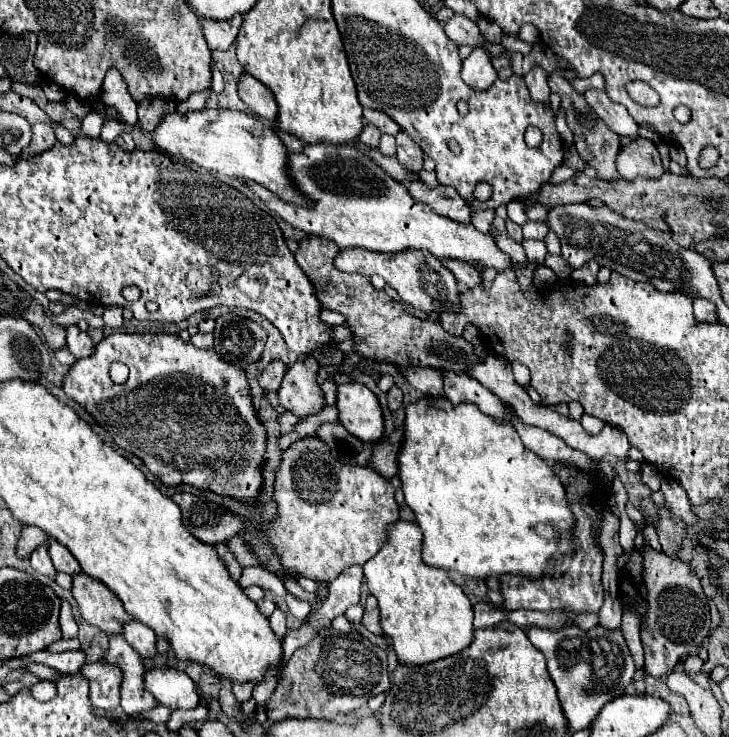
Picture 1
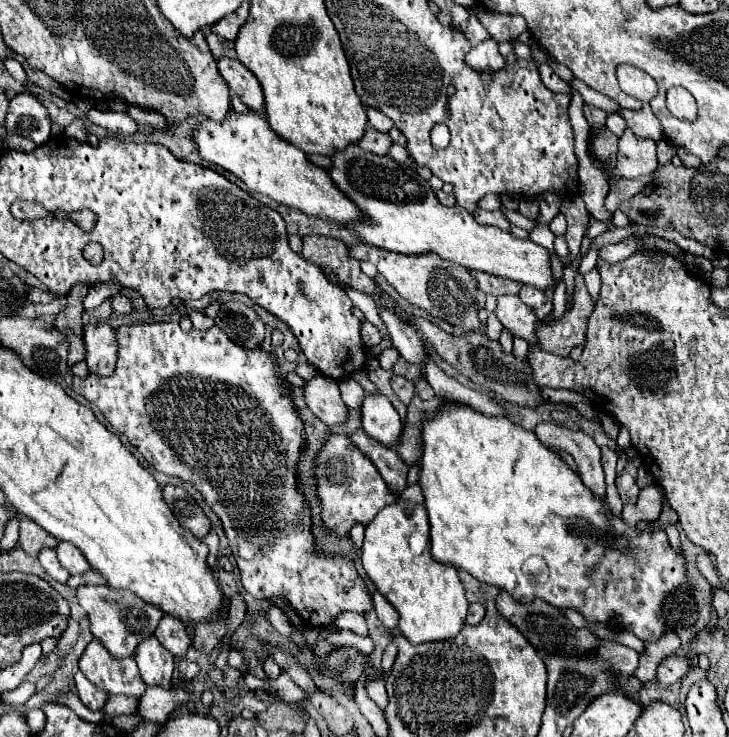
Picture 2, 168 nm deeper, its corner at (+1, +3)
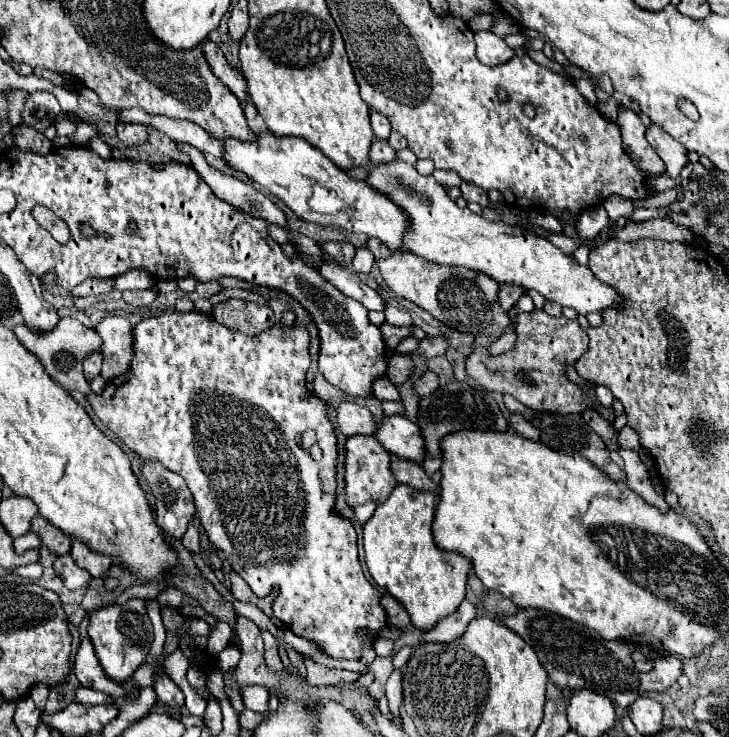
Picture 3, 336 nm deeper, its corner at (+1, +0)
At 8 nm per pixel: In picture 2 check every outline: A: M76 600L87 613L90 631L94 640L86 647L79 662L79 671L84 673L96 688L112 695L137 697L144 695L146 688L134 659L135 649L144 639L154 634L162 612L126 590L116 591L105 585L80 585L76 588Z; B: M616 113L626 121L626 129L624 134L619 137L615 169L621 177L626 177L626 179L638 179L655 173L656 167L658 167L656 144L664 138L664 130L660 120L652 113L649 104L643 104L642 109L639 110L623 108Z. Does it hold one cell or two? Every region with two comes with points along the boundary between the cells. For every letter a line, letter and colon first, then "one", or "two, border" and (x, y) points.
A: two, border (95, 638), (115, 658), (132, 657)
B: two, border (626, 128), (637, 136), (648, 137), (656, 142)

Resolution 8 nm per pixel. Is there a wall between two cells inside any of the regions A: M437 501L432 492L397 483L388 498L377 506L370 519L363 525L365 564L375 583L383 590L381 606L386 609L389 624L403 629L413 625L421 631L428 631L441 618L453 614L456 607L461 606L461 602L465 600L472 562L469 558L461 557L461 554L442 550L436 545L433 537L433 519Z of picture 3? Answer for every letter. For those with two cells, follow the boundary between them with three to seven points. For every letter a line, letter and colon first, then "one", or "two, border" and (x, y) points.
A: two, border (383, 592), (389, 593), (399, 601), (407, 612), (411, 624)

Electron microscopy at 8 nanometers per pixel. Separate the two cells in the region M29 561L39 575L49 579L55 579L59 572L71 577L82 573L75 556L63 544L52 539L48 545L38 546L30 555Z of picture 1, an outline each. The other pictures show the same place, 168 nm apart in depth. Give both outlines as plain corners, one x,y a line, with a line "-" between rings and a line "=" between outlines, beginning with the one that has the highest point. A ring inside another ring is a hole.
50,539
50,542
48,542
48,552
53,567
55,567
58,573
61,572
71,577
82,573
81,565
79,565
75,556
60,542
=
48,545
38,546
30,555
29,561
31,567
34,568
39,575
46,576
49,579
55,579
55,575
58,574
55,567
53,567
48,552

